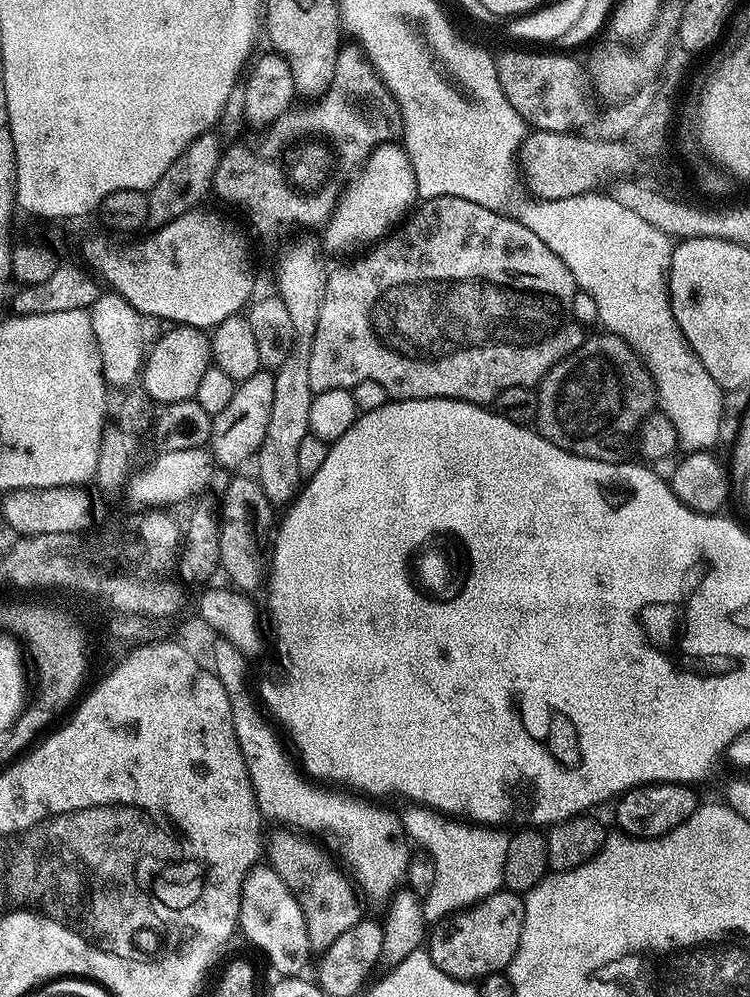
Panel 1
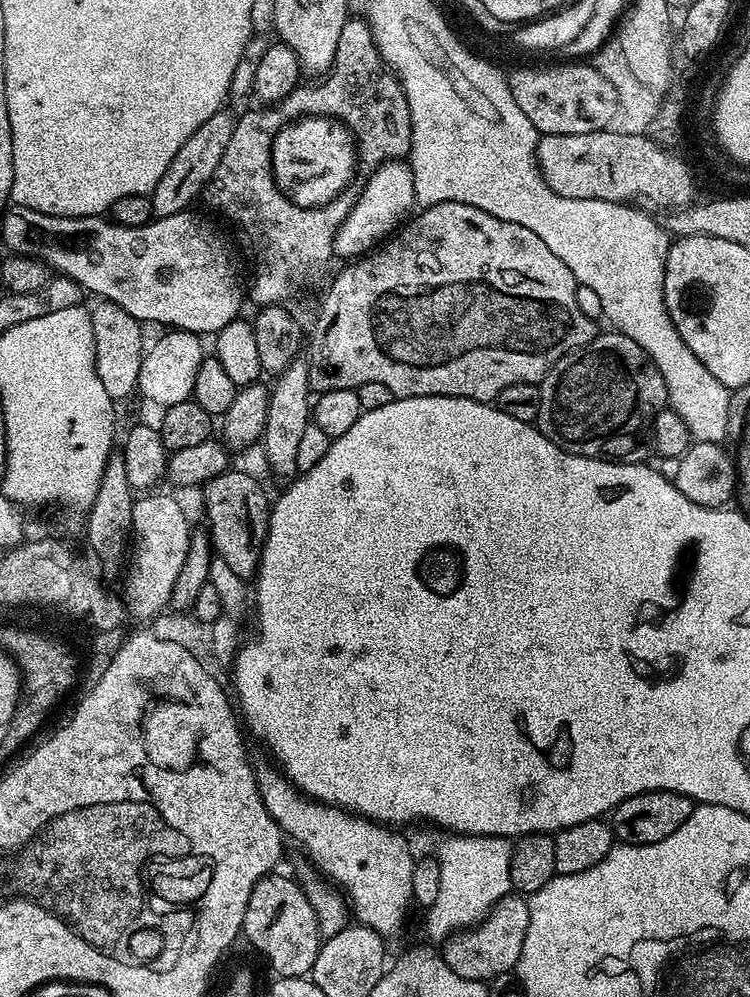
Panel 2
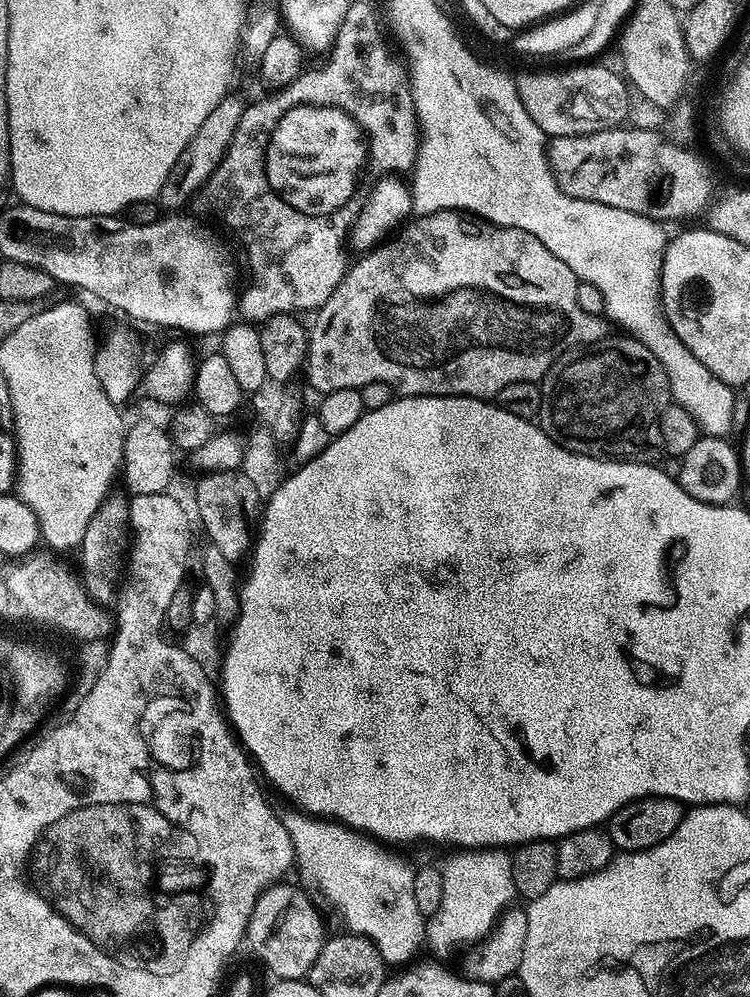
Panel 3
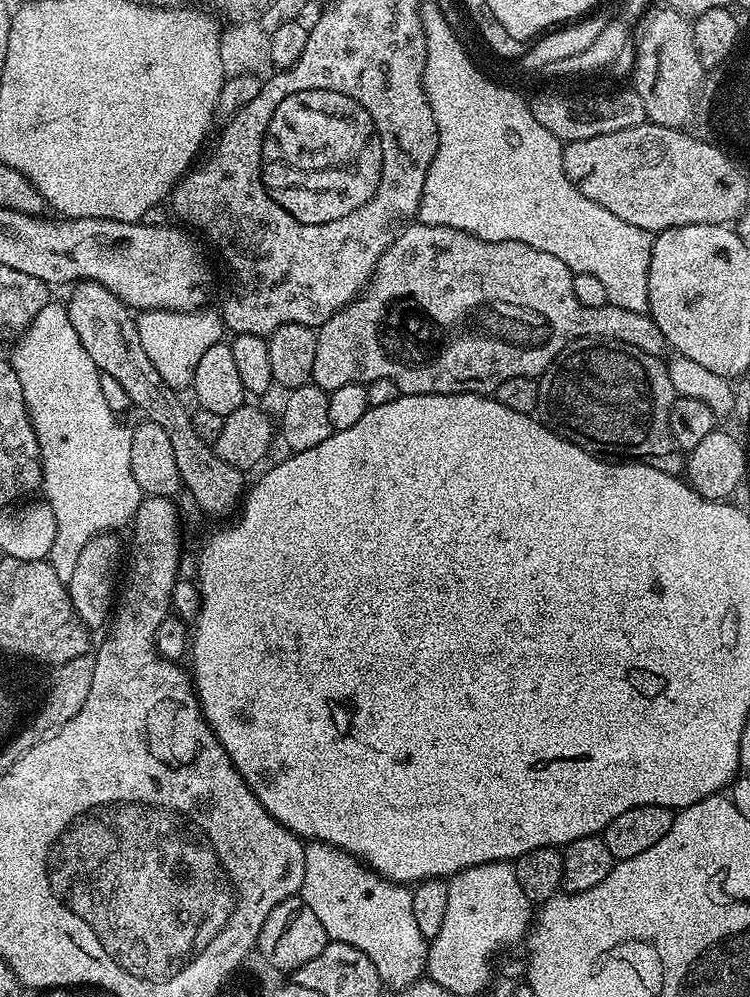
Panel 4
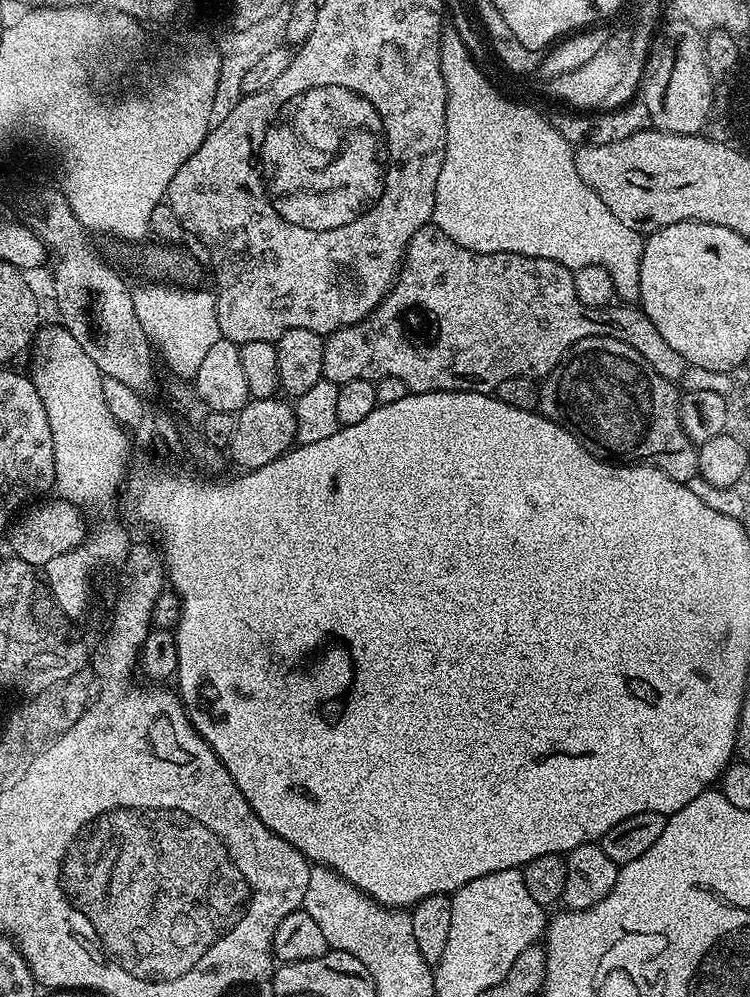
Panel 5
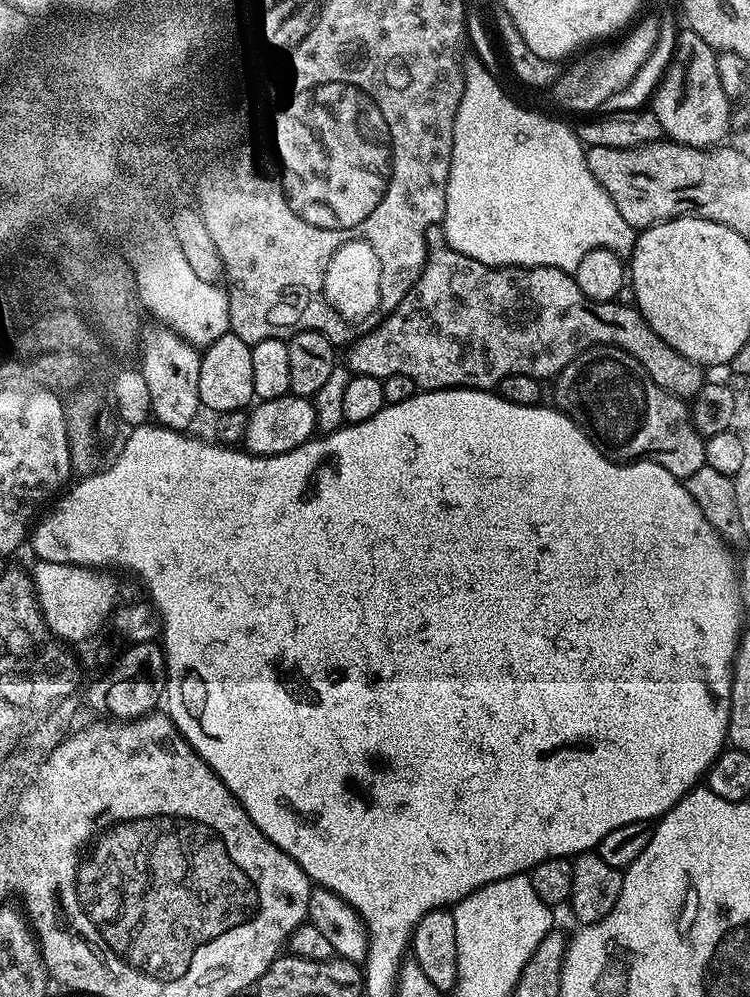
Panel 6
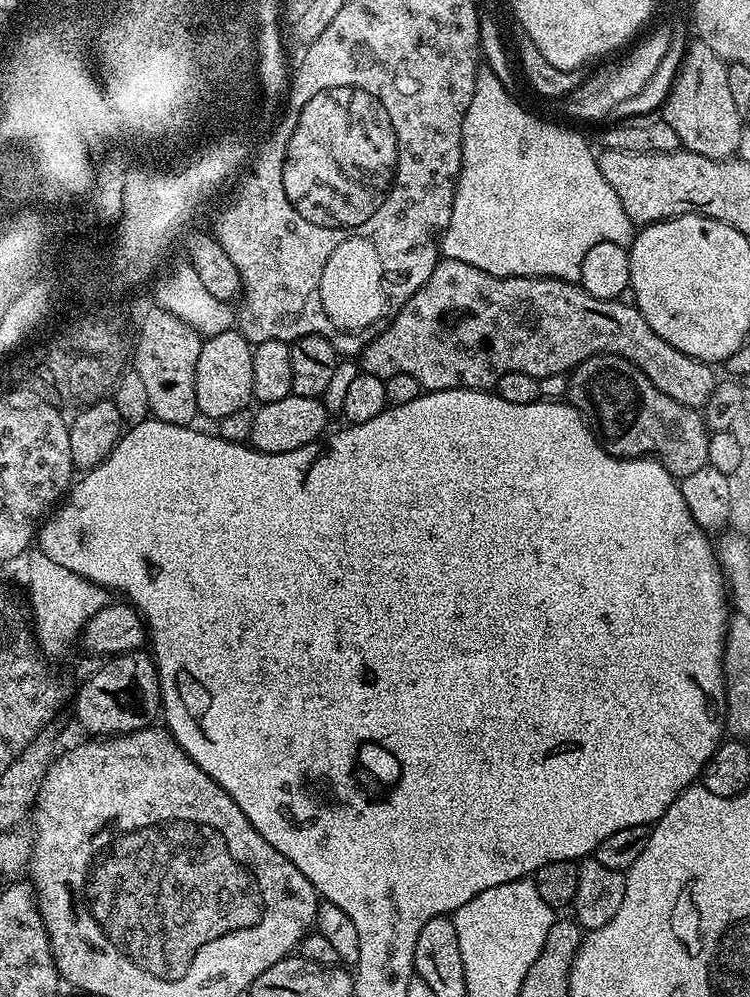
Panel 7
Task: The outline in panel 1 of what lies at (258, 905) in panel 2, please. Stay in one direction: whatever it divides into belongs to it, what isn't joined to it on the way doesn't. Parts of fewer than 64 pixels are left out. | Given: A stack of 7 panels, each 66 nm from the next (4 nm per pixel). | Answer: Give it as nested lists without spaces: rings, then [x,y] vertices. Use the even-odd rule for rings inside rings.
[[[257,862],[244,876],[240,891],[239,931],[260,952],[268,955],[272,968],[280,978],[300,976],[308,964],[311,948],[308,942],[308,931],[302,914],[302,908],[294,894],[278,878],[278,874],[267,863]]]

